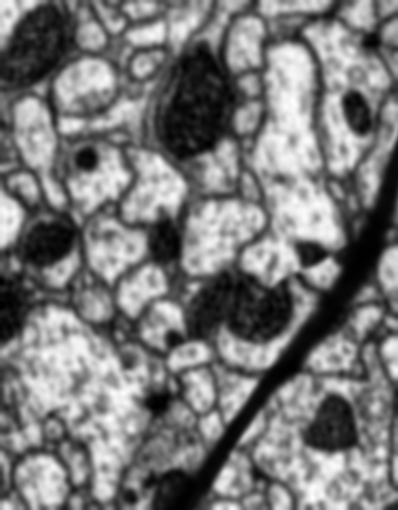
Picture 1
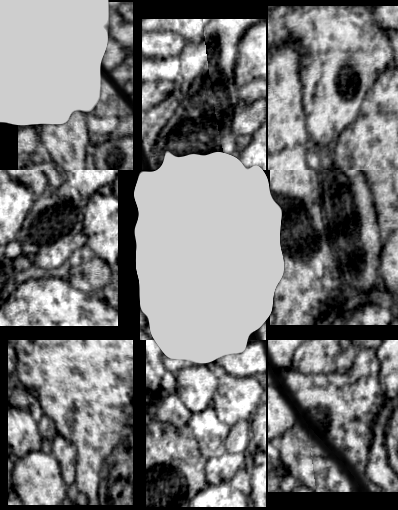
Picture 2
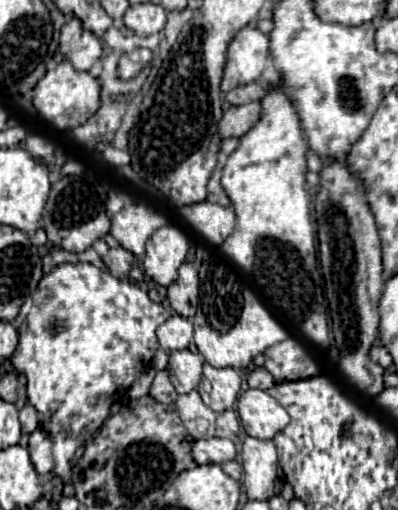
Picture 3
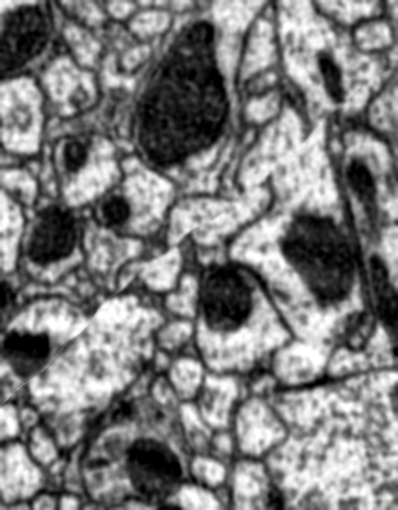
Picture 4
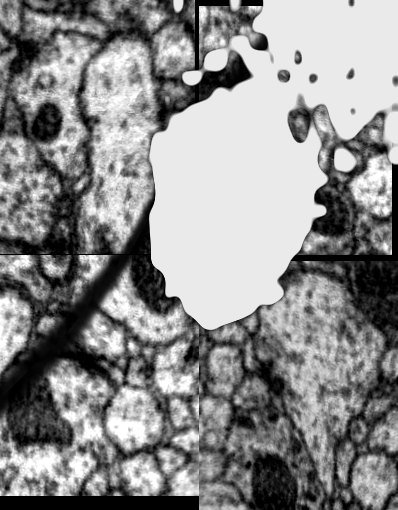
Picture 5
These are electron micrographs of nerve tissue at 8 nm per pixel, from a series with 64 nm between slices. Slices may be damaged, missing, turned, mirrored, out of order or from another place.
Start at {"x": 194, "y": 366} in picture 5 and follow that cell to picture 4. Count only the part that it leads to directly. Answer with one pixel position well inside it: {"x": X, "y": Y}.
{"x": 220, "y": 394}

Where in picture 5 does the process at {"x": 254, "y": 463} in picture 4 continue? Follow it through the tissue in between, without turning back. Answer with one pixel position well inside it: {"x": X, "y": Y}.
{"x": 141, "y": 484}

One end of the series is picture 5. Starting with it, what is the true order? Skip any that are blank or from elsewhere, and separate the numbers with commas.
5, 1, 2, 3, 4

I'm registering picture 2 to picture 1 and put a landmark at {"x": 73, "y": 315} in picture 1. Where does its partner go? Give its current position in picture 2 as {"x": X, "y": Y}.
{"x": 66, "y": 288}

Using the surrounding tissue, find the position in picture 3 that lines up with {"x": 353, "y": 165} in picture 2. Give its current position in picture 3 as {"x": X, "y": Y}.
{"x": 362, "y": 189}

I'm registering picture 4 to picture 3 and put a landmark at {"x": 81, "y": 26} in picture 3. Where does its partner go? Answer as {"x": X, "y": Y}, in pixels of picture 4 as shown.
{"x": 83, "y": 21}

